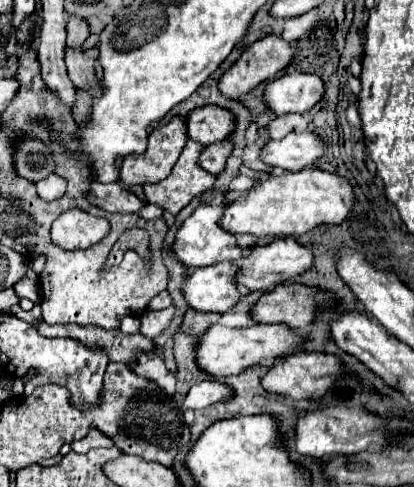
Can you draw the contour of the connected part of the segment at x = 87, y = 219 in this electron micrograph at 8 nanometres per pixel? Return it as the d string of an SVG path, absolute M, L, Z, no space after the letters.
M79 209L65 211L51 227L53 243L63 249L87 249L99 243L110 231L109 222L97 221L97 217Z

